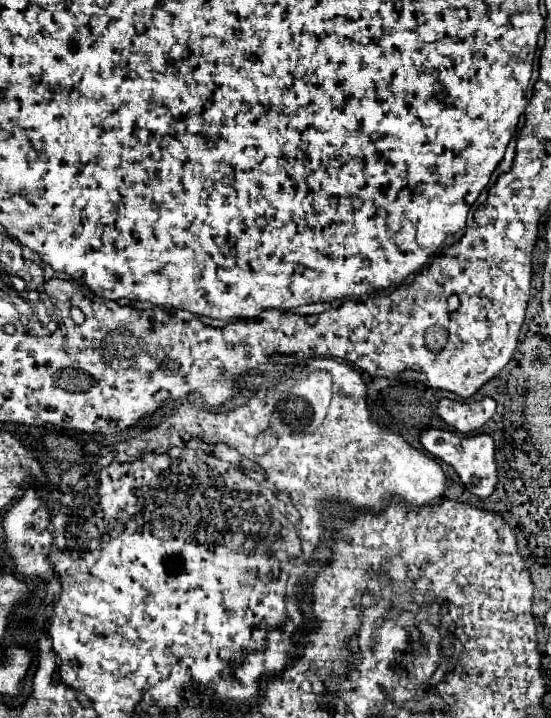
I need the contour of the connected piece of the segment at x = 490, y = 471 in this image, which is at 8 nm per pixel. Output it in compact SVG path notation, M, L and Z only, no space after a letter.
M428 429L420 435L420 443L430 455L452 465L470 493L478 497L488 497L496 489L498 471L496 471L496 461L494 461L494 439L490 435L480 433L480 435L466 437L454 431L446 431L446 429Z

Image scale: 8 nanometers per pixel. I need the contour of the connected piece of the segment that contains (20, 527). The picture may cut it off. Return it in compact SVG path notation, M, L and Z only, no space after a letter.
M30 487L24 497L6 513L4 517L4 531L6 531L6 549L10 553L10 557L14 559L16 563L16 569L18 571L24 571L26 577L40 577L40 579L46 579L48 583L48 569L50 563L46 559L46 553L48 549L44 549L44 541L40 537L36 537L36 533L30 533L32 527L34 527L34 519L32 519L32 513L38 509L38 491L34 487Z

